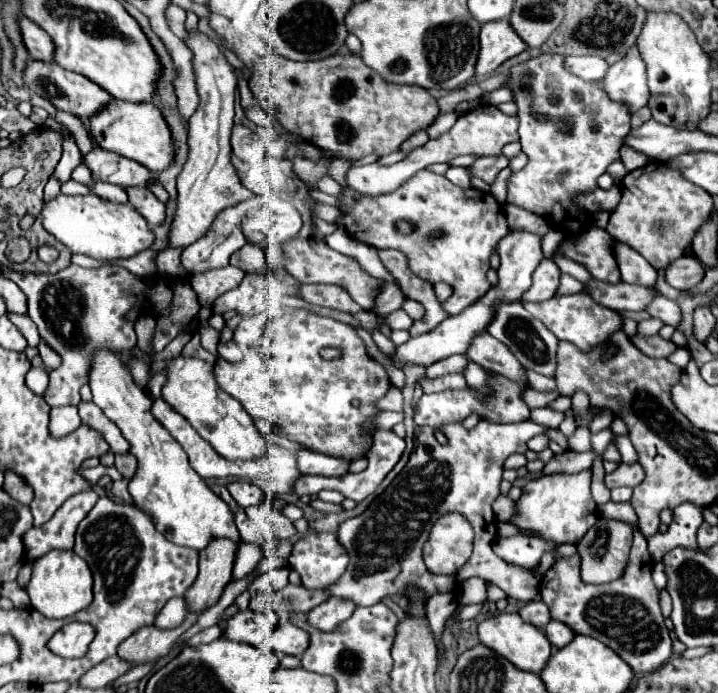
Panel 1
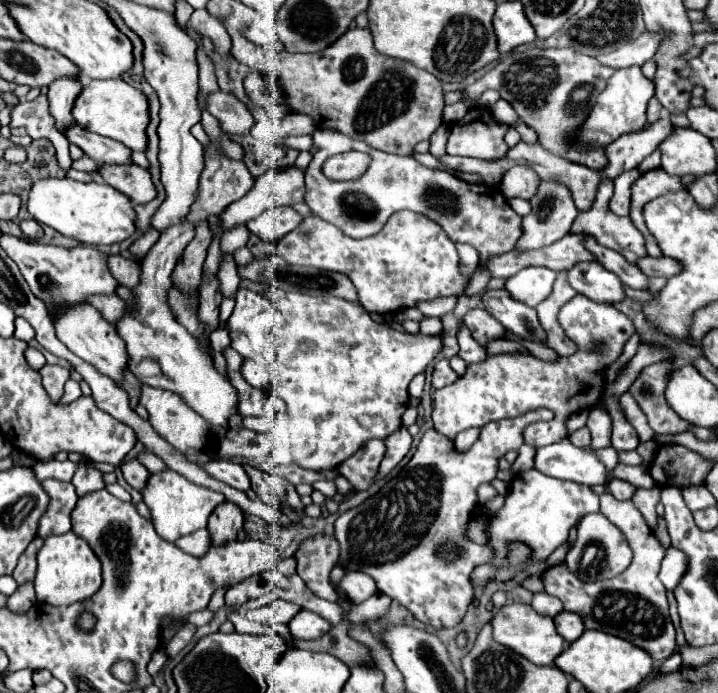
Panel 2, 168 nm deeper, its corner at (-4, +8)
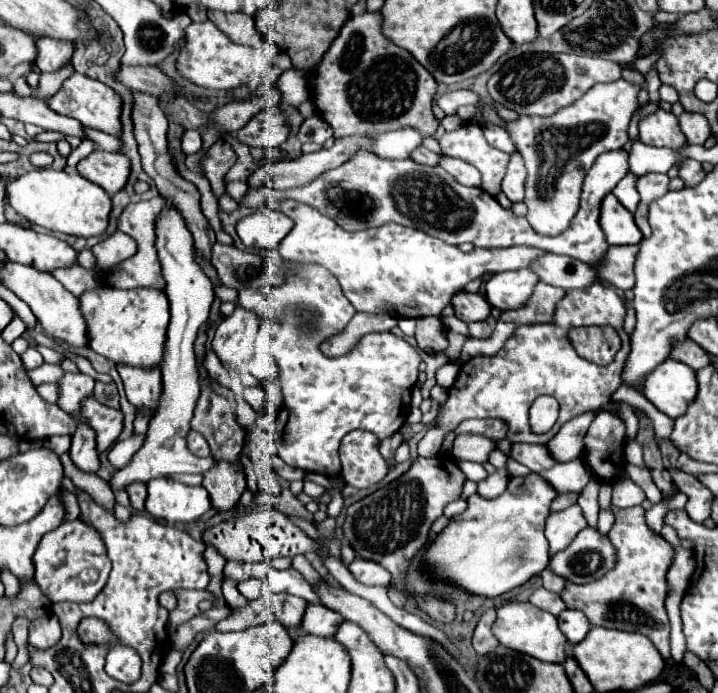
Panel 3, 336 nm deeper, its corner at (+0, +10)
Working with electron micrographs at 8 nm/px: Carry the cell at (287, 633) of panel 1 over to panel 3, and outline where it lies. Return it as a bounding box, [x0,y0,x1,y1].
[300,604,342,638]

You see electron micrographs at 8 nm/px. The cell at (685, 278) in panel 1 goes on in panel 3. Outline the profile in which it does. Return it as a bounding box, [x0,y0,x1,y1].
[598,246,638,290]

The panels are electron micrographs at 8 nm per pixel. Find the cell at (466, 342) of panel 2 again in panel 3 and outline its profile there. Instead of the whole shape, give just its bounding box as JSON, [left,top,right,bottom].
[270,202,546,318]

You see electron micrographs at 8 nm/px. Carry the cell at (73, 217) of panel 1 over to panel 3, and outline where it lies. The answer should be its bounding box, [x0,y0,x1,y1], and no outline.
[6,168,112,238]

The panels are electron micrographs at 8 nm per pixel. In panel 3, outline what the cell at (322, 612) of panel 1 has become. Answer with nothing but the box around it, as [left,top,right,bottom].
[348,560,390,586]

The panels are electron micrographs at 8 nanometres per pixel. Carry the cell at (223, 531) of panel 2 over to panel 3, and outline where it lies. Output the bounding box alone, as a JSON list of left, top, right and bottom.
[202,462,246,510]

